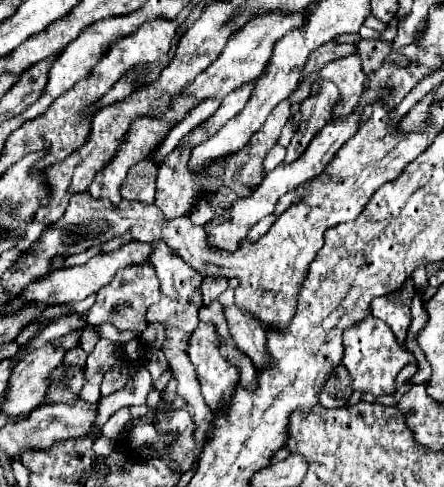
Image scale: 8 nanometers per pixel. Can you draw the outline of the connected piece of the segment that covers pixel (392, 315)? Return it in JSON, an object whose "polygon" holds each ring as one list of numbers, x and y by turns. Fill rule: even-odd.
{"polygon":[[405,282,405,288,391,292,387,296,381,296,377,300,373,300,371,304,371,314,379,320,383,320,385,324,389,324,389,328,395,332,397,340,403,344,405,336,407,336,407,328,411,324,411,300,415,296,415,284]]}

